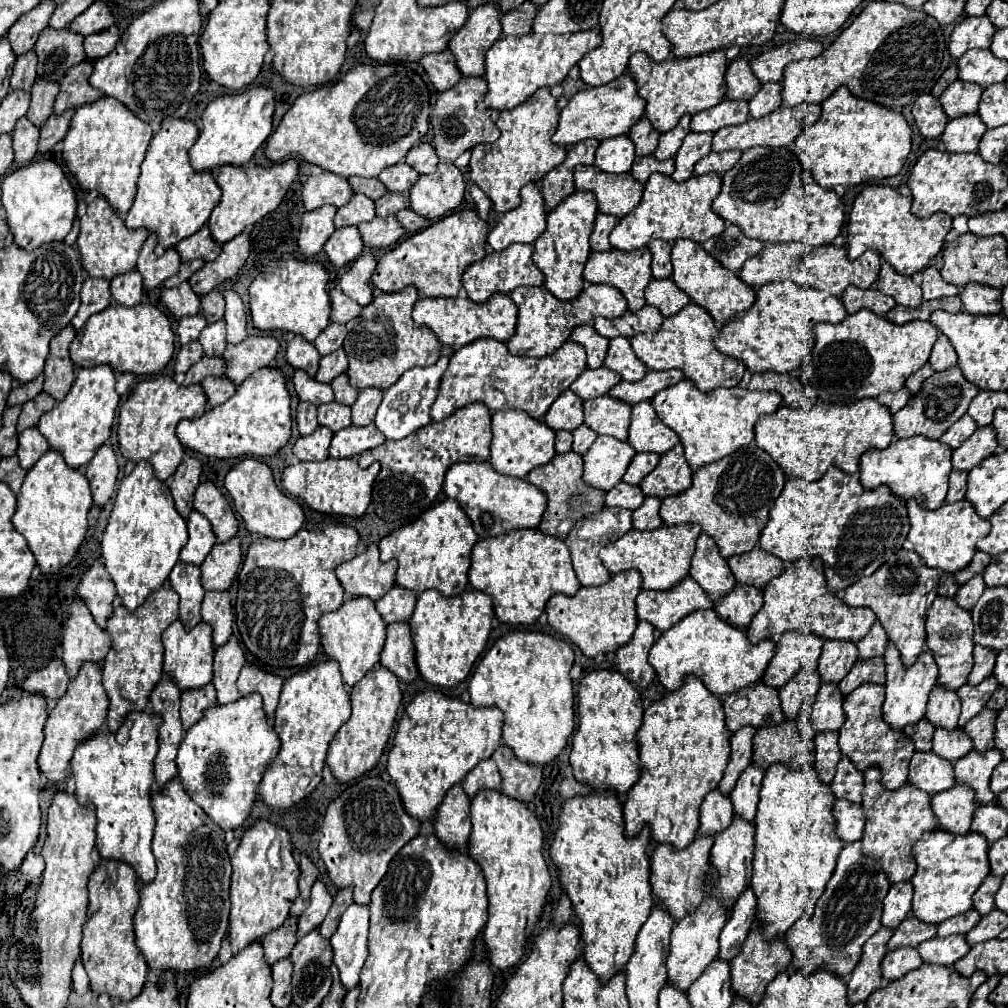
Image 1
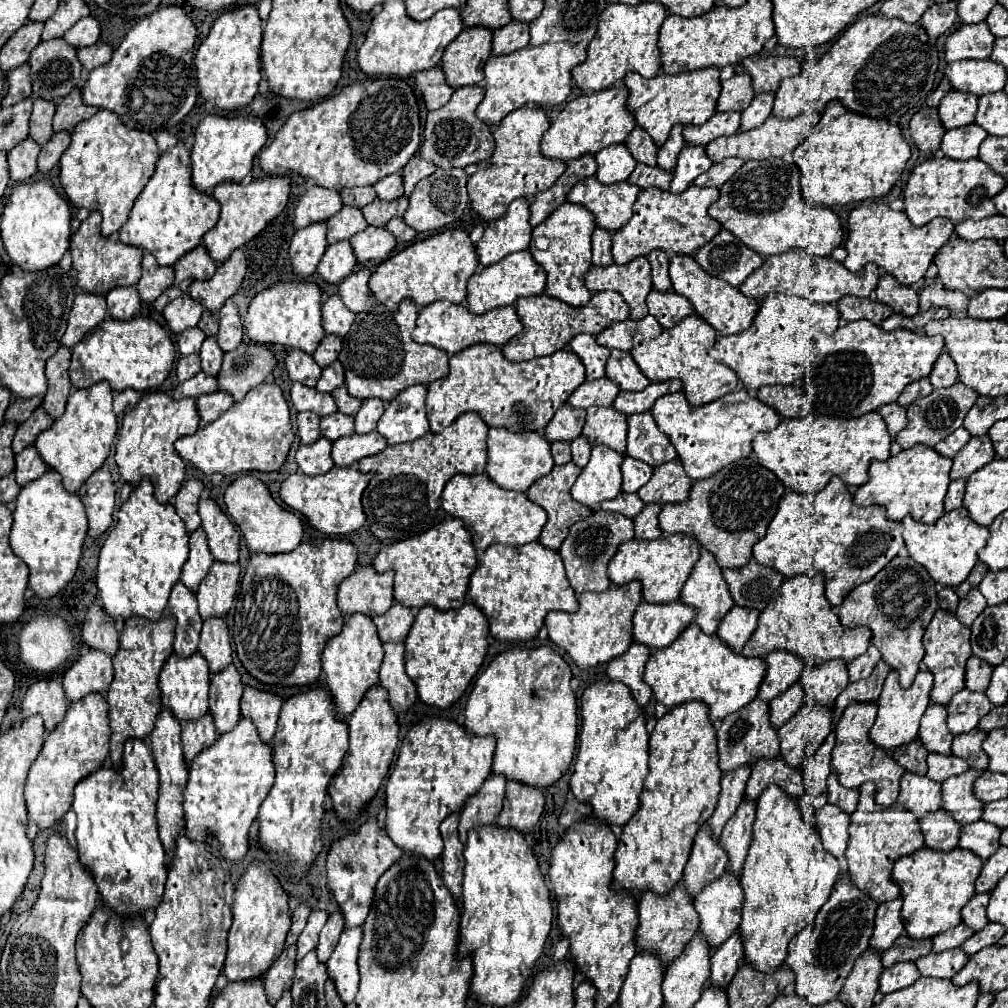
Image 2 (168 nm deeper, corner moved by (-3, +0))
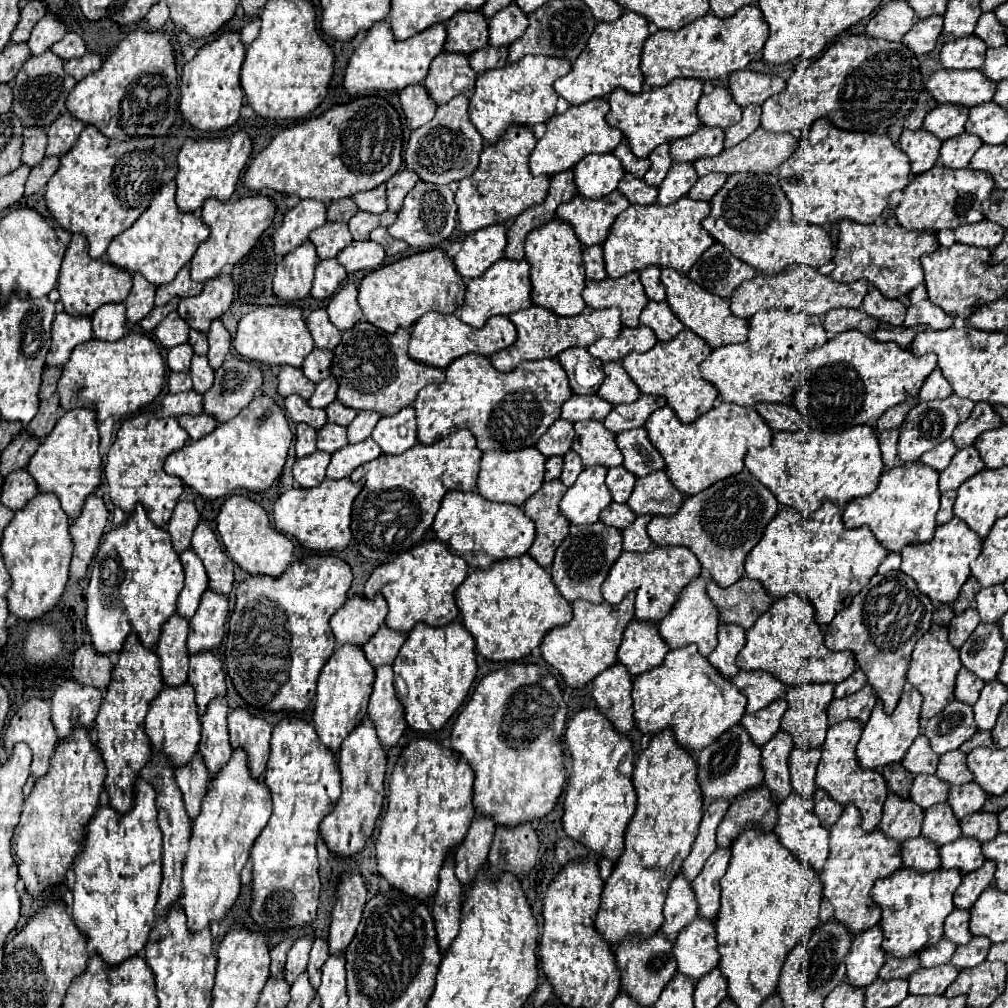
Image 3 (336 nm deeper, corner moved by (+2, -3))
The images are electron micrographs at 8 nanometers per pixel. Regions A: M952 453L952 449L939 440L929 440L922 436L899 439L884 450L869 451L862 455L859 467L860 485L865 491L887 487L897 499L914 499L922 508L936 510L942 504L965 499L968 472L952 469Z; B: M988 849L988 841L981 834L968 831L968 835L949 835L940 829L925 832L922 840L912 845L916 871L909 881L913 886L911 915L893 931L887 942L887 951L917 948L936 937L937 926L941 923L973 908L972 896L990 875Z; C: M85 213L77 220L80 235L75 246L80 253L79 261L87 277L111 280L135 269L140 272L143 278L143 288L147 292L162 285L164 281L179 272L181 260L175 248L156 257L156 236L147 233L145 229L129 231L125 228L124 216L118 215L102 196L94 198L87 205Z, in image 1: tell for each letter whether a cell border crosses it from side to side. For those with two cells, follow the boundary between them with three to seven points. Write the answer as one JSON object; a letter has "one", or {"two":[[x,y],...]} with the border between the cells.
{"A":{"two":[[953,470],[948,476],[945,502]]},"B":{"two":[[911,915],[921,922],[936,926]]},"C":{"two":[[150,234],[139,249],[135,269]]}}

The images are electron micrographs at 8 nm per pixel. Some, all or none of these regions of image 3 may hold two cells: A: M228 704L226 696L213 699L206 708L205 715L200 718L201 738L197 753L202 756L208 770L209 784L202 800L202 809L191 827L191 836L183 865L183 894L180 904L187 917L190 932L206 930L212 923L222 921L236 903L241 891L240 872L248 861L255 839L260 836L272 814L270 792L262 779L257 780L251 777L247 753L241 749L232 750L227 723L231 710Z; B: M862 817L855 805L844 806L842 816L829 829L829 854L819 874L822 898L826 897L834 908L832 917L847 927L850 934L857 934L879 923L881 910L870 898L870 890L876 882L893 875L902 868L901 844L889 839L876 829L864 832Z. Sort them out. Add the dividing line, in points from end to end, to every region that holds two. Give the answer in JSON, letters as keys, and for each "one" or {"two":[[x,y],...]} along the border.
{"A":{"two":[[233,750],[227,762],[209,780]]},"B":"one"}

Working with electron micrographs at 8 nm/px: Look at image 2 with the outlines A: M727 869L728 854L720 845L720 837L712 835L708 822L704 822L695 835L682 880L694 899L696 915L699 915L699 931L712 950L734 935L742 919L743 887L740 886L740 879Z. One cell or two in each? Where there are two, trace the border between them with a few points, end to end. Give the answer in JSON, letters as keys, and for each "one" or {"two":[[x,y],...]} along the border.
{"A":{"two":[[726,870],[713,881],[708,882],[693,898]]}}

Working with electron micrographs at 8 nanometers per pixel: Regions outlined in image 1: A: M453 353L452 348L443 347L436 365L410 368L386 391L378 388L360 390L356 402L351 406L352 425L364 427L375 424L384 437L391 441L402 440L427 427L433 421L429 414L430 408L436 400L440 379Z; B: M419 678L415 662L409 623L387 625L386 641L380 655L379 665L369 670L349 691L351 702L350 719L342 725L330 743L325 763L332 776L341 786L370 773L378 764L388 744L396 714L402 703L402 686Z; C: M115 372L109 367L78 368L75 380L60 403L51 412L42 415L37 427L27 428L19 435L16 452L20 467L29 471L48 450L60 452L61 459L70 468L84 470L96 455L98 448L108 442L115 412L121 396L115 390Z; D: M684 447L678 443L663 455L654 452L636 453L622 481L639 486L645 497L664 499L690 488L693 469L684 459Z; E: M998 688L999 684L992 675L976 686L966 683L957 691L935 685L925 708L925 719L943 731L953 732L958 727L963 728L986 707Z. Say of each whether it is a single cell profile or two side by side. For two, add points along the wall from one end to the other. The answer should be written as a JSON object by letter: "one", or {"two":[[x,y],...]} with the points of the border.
{"A":{"two":[[383,391],[381,402],[373,417],[373,423]]},"B":{"two":[[379,665],[384,667],[402,685]]},"C":{"two":[[37,426],[37,430],[47,441],[51,449]]},"D":{"two":[[660,455],[655,466],[639,482],[639,485]]},"E":{"two":[[956,691],[955,694],[960,702],[958,726]]}}

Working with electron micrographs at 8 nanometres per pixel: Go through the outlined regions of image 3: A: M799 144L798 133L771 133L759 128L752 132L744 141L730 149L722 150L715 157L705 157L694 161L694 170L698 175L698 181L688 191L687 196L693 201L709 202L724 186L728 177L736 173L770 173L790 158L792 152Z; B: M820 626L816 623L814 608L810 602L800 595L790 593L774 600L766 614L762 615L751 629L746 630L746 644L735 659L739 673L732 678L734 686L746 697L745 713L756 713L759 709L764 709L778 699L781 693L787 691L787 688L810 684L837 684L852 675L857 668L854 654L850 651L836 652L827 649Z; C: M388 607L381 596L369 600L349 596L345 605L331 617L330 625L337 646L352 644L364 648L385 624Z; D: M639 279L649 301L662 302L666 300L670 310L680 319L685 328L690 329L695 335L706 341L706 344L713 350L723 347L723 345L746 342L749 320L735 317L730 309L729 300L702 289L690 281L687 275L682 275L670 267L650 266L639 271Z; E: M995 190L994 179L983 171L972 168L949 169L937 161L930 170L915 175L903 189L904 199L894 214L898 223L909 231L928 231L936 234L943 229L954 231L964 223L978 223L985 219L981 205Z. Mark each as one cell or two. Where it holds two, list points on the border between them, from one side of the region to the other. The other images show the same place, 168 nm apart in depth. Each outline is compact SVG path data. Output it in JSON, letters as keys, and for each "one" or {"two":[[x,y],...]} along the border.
{"A":{"two":[[728,176],[715,171],[699,178]]},"B":{"two":[[739,670],[764,670],[774,676],[786,688]]},"C":"one","D":{"two":[[661,268],[659,281],[664,287],[665,299]]},"E":"one"}

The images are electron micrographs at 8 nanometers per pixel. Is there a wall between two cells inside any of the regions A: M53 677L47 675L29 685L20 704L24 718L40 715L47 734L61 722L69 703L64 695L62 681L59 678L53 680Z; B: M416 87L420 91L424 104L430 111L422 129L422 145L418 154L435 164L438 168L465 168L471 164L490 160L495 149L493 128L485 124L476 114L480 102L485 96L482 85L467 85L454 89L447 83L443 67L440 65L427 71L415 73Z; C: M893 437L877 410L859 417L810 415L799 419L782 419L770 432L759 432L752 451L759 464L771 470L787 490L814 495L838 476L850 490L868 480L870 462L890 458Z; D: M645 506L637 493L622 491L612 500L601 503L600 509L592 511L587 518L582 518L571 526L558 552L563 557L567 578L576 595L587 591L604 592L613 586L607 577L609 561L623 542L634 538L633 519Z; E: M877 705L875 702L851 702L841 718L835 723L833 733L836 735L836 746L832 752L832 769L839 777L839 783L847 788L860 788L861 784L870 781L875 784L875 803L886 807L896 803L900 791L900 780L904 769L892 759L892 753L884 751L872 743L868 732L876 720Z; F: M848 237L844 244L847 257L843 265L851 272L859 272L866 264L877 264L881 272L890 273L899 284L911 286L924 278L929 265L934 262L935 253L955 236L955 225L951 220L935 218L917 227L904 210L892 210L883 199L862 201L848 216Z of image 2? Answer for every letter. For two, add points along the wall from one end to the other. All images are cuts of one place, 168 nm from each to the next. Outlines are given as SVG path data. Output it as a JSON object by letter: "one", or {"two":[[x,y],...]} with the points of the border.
{"A":"one","B":{"two":[[454,89],[448,100],[441,107],[430,111]]},"C":"one","D":{"two":[[599,509],[623,513],[632,519]]},"E":"one","F":"one"}

